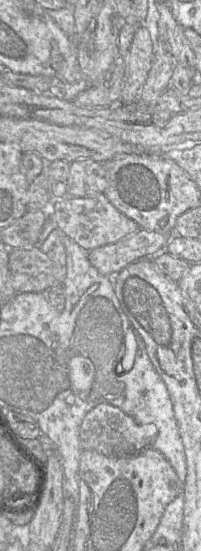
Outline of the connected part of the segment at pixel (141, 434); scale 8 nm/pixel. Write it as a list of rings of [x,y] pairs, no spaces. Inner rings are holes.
[[[102,403],[90,410],[80,427],[82,450],[93,450],[107,457],[126,457],[151,447],[158,430],[154,424],[142,424],[118,407]]]

